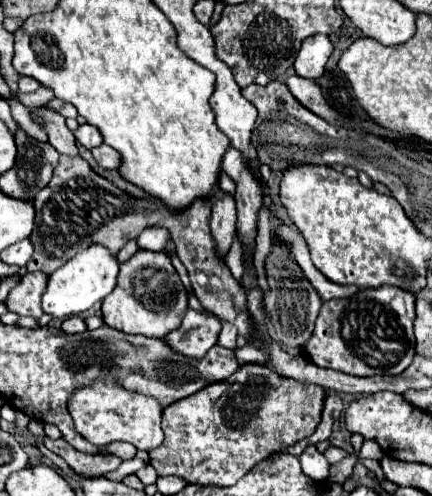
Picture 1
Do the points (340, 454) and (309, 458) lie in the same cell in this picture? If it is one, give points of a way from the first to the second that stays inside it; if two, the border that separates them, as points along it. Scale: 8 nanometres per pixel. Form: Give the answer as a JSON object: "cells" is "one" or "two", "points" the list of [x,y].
{"cells":"two","points":[[324,454],[327,461],[329,462],[329,465],[331,466]]}

